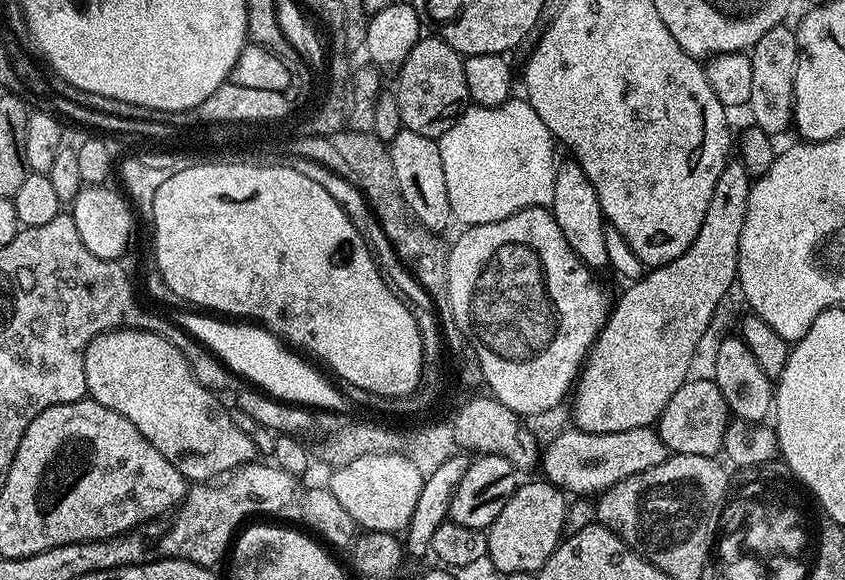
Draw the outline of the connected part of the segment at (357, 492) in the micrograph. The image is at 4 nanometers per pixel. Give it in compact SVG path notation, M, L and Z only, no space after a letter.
M399 451L386 454L362 454L354 462L346 462L335 469L330 481L334 498L354 517L361 529L370 532L400 534L407 529L418 496L422 493L425 475Z

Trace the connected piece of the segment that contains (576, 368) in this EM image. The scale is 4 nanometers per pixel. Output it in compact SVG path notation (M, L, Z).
M527 208L522 210L518 214L514 214L510 218L502 218L502 222L490 222L489 224L473 224L471 226L465 227L463 229L464 233L457 238L456 241L451 241L450 247L448 249L448 297L450 298L450 316L451 319L456 319L456 324L461 328L462 331L468 335L468 340L472 345L470 345L471 351L476 352L478 362L481 363L481 372L484 375L484 384L486 385L487 391L491 395L495 396L496 399L501 400L506 407L510 410L514 410L516 415L521 418L529 418L528 416L540 416L543 412L548 412L551 408L556 408L559 406L560 402L573 391L574 385L576 384L578 377L588 359L588 353L592 347L593 342L596 340L596 336L604 329L605 322L608 321L608 314L610 311L610 300L608 304L608 296L606 293L600 289L600 284L595 280L593 269L589 268L587 265L580 260L578 254L571 249L569 242L566 242L566 238L563 237L562 230L558 228L558 222L552 216L551 211L548 208Z

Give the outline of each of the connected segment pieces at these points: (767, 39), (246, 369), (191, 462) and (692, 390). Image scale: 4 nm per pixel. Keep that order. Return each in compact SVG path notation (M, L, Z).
M787 23L774 26L758 38L758 42L750 49L752 58L752 81L750 89L750 102L747 111L752 111L751 123L773 138L779 137L779 132L784 132L793 127L792 99L794 98L794 74L796 73L796 59L800 53L796 48L796 33Z
M184 308L173 309L168 319L177 328L183 329L199 341L200 344L211 350L233 375L240 375L248 378L255 387L271 396L273 399L283 400L285 403L298 404L303 407L316 410L330 410L340 412L347 408L347 398L316 368L304 359L300 358L293 349L290 349L275 333L269 332L267 328L254 322L237 322L225 320L212 314L205 314L194 310L184 311Z
M115 328L113 332L101 332L86 346L84 373L88 396L134 422L138 434L142 434L142 438L146 438L166 462L173 464L184 475L185 481L212 482L257 459L254 442L234 426L232 412L220 405L221 397L203 388L194 378L183 354L158 334L141 328Z
M689 378L678 394L666 402L666 410L662 410L658 421L658 431L669 453L716 458L724 447L724 431L728 429L729 419L728 403L722 398L722 390L718 390L715 380Z

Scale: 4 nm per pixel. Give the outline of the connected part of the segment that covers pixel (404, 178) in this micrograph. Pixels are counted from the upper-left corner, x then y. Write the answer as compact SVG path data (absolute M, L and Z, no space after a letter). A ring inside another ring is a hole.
M401 128L389 147L390 158L394 162L394 174L398 190L413 216L423 228L440 234L454 217L450 210L450 194L446 194L446 174L442 170L440 145L435 139L423 137L408 128Z

